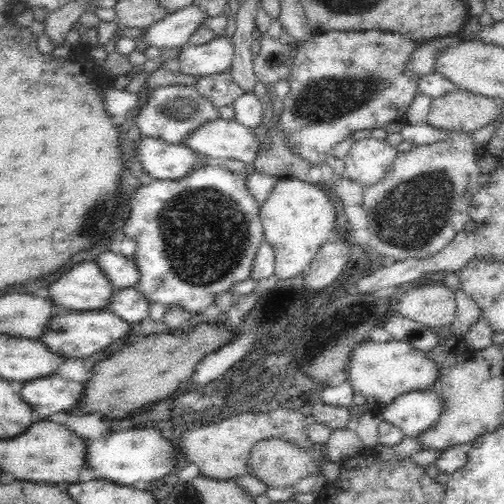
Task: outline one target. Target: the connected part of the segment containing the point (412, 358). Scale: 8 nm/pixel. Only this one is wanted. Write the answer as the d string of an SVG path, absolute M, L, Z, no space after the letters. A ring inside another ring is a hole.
M369 339L351 347L345 371L355 394L364 396L367 406L374 411L388 406L396 396L404 392L432 388L440 374L440 368L428 359L423 350L417 349L410 342L394 339L387 342Z

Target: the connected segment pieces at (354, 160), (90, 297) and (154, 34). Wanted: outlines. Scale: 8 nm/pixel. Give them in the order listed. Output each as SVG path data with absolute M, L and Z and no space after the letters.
M368 136L357 140L348 155L343 158L343 177L365 187L373 186L387 174L397 154L386 139Z
M88 260L64 272L47 290L47 299L58 311L102 310L116 292L109 278L100 272L98 264Z
M188 5L186 8L168 13L158 22L144 28L137 39L148 47L153 46L161 50L180 48L187 44L192 32L205 21L209 21L209 18L204 7Z

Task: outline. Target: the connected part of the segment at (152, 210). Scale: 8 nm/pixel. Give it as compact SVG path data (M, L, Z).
M210 161L198 164L190 173L177 180L156 179L150 185L137 188L129 195L128 209L130 216L123 226L123 233L126 238L130 238L136 242L136 250L132 255L132 261L136 263L138 269L138 283L133 287L138 290L149 302L160 303L165 307L178 305L185 308L189 313L202 313L210 304L213 304L215 295L219 292L230 291L231 287L239 281L246 282L249 280L250 268L254 262L254 258L258 252L258 248L264 241L263 227L259 218L259 205L256 204L254 197L244 187L242 174L235 174L228 170L221 162Z

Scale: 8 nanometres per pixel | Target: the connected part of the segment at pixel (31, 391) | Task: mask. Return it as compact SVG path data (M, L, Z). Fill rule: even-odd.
M54 373L22 383L18 395L44 419L54 412L64 413L76 406L82 396L82 388L83 383L63 379Z

